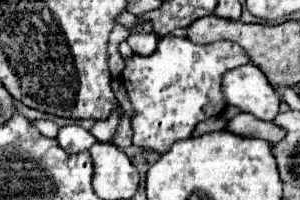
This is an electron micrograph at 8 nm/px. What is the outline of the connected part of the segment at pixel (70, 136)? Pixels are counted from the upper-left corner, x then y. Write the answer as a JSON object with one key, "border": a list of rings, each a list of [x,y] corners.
{"border":[[[69,124],[69,126],[63,126],[57,134],[57,142],[63,150],[67,150],[69,154],[77,154],[77,152],[83,152],[83,150],[89,150],[93,142],[97,142],[89,130],[81,128],[79,124]]]}

